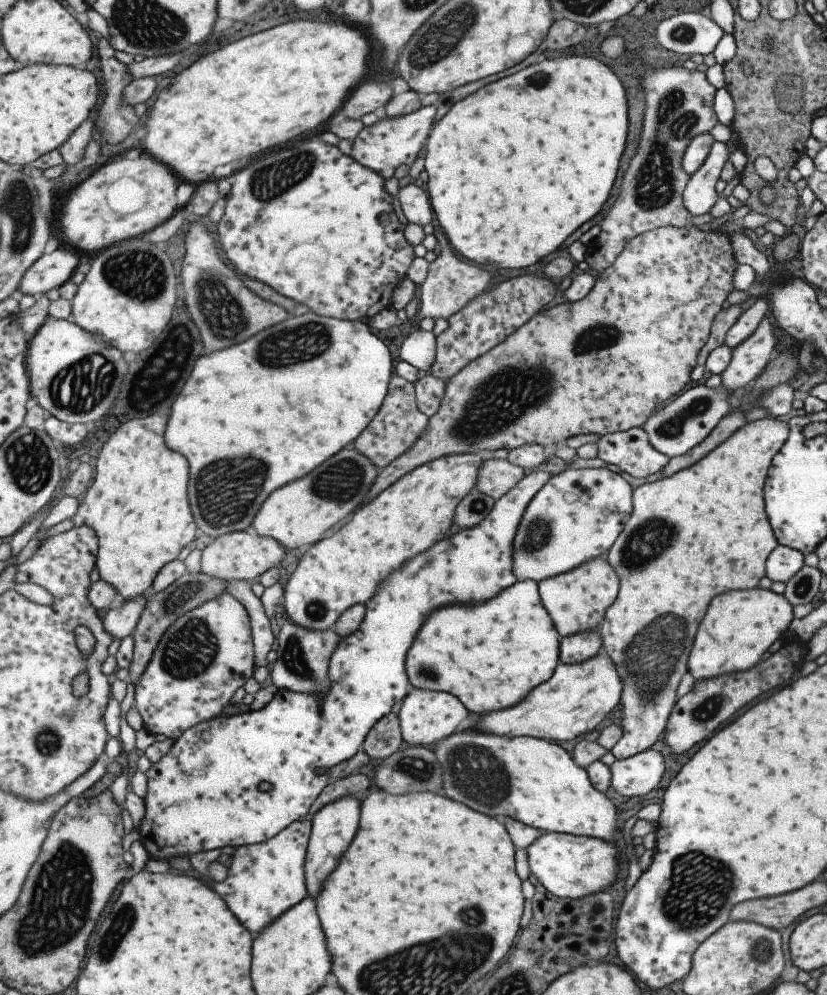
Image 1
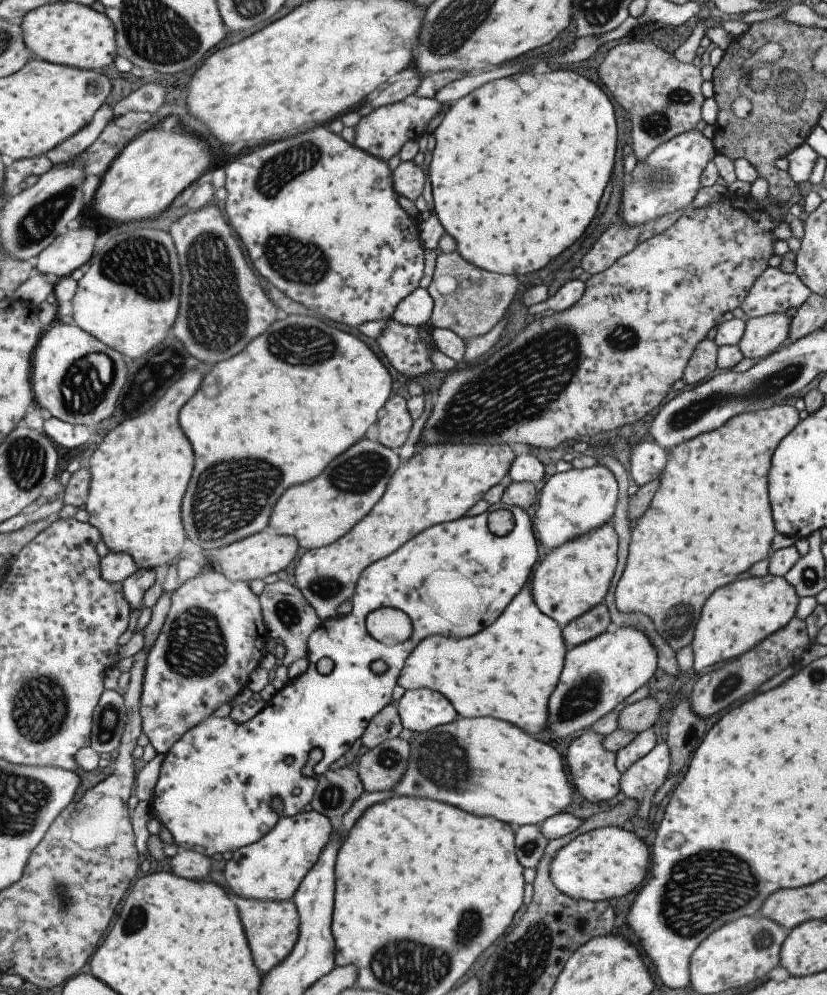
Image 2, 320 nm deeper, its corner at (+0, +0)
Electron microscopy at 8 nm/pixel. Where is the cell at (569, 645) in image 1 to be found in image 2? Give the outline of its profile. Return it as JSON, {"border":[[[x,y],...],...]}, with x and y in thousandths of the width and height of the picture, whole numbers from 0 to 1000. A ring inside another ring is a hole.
{"border":[[[729,606],[722,607],[719,611],[703,617],[680,632],[678,639],[682,647],[693,650],[706,647],[733,635],[738,620]]]}

